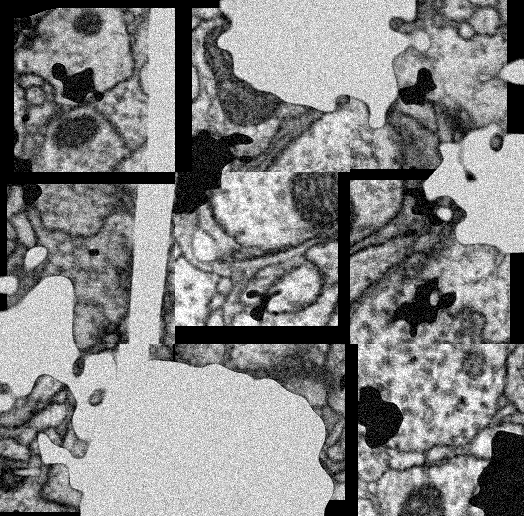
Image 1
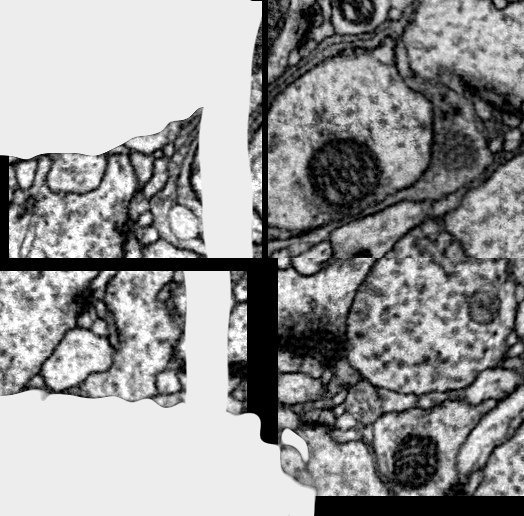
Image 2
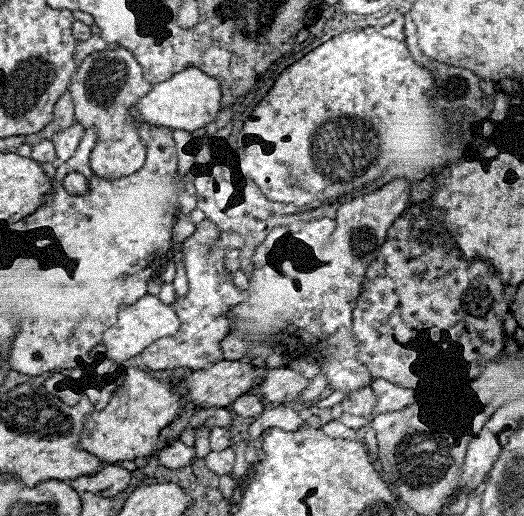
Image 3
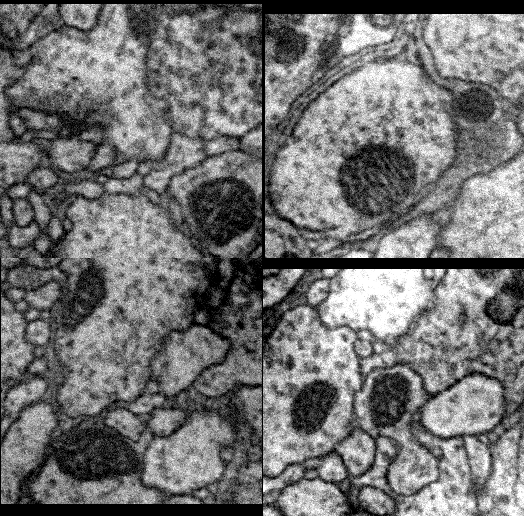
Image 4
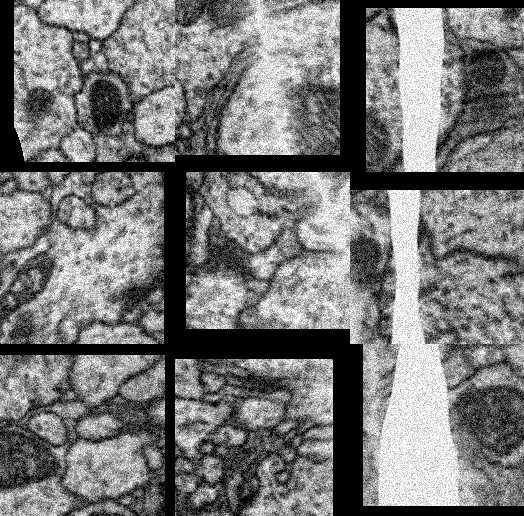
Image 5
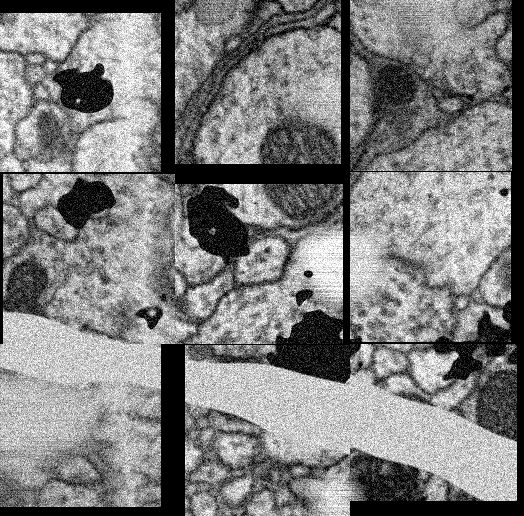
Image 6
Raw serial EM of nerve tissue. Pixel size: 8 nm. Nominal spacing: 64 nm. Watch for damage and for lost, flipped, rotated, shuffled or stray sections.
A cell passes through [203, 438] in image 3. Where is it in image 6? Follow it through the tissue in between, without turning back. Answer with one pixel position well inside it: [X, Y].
[142, 446]

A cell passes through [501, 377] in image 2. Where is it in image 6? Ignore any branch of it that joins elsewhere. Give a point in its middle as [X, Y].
[435, 369]

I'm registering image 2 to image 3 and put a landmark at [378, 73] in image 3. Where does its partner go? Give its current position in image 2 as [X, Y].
[371, 98]

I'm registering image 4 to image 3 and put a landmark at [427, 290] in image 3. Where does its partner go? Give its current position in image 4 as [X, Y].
[210, 40]

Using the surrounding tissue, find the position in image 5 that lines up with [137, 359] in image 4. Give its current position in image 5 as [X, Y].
[60, 365]

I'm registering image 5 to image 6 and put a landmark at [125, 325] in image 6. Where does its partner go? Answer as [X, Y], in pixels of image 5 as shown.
[126, 309]

